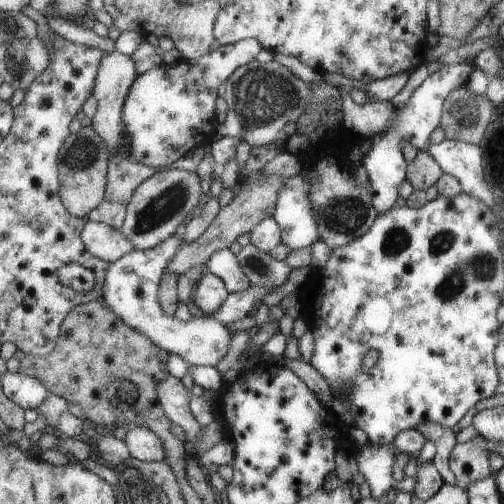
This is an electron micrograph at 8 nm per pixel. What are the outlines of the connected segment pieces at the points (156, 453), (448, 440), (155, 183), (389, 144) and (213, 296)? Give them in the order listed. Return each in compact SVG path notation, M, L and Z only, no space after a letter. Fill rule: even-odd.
M127 424L126 437L123 439L129 453L141 461L162 462L165 457L163 442L157 434L144 425Z
M432 421L419 424L416 429L418 429L427 440L432 440L436 445L436 454L432 462L442 475L443 481L455 485L456 478L448 467L448 458L454 445L457 443L456 434L451 431L451 428L446 428Z
M170 168L160 169L143 183L140 183L127 202L127 213L123 220L122 232L134 243L135 250L151 249L164 239L175 234L176 229L189 217L193 208L202 202L203 192L200 188L200 177L194 171Z
M456 63L444 65L440 70L429 74L425 81L414 90L406 106L397 110L396 120L387 128L385 133L375 134L372 140L372 148L364 156L362 165L367 170L370 184L372 204L379 214L389 211L394 202L398 200L398 186L406 178L406 160L402 156L402 146L412 144L418 151L426 151L431 145L430 134L440 124L444 114L444 104L447 96L453 90L460 88L468 80L476 67L470 63Z
M204 272L192 294L192 307L200 315L214 315L229 296L225 281L212 273Z

